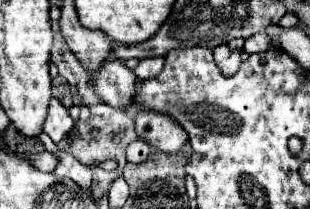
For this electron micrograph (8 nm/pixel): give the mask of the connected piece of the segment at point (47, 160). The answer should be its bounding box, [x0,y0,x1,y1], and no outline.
[29,152,57,172]

